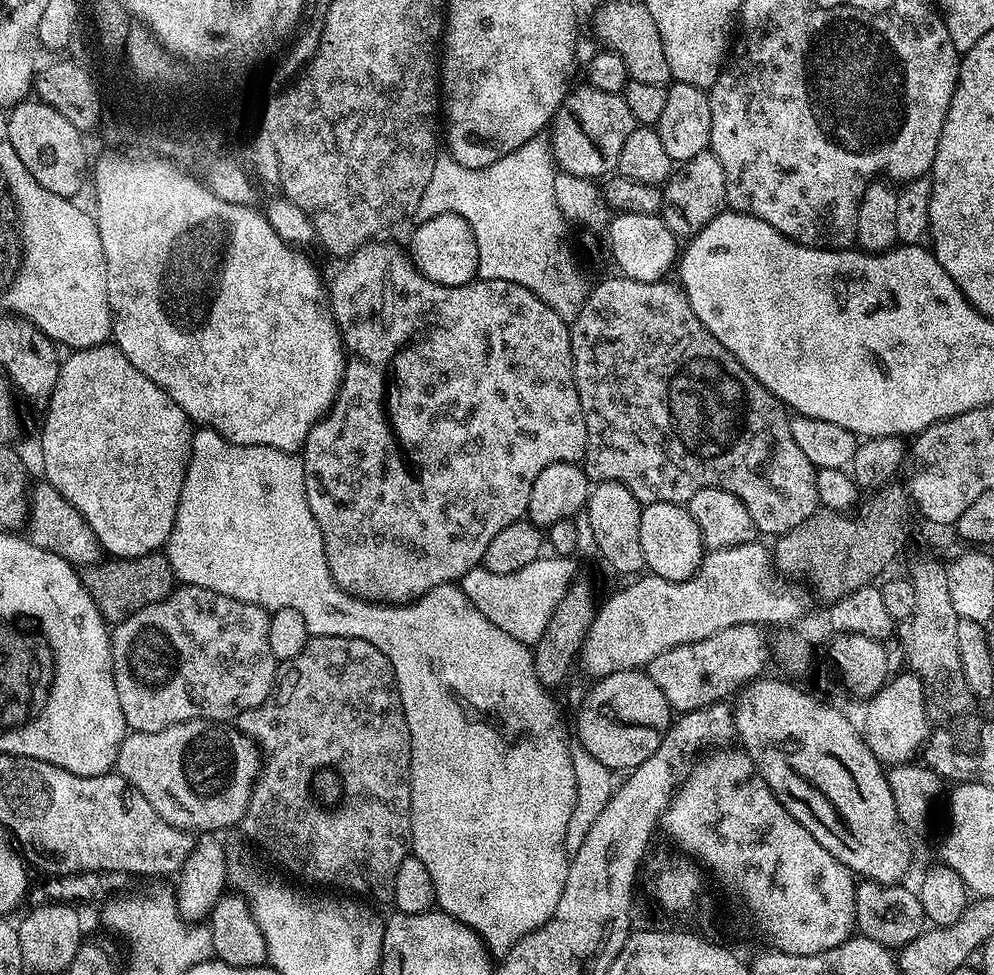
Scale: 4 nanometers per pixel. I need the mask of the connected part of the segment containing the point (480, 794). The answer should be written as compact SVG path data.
M200 426L193 431L192 457L188 459L186 478L182 482L182 494L180 495L180 501L178 502L178 514L174 518L172 533L170 534L170 538L166 545L166 555L170 562L170 566L172 567L173 577L175 577L181 585L193 584L194 586L202 586L206 590L214 590L218 594L226 594L230 598L238 598L242 602L256 604L260 608L267 610L269 613L277 612L283 608L298 610L302 614L302 618L306 618L309 637L329 636L330 638L358 638L359 640L370 642L370 646L378 646L378 650L382 650L382 654L386 654L386 658L394 670L396 689L400 695L402 710L404 711L404 721L408 724L408 729L412 735L412 773L410 774L410 782L412 783L412 847L410 852L411 855L418 858L418 862L422 862L422 866L426 866L426 871L430 873L430 882L434 882L434 894L436 895L436 904L438 905L439 911L454 917L458 922L462 922L467 928L478 933L481 940L484 941L484 947L496 958L505 956L505 954L507 954L507 952L511 950L523 936L530 934L534 930L538 930L547 920L552 918L552 915L556 913L558 898L562 898L562 890L566 886L566 874L568 873L570 854L564 848L564 843L566 842L566 826L570 826L570 814L574 814L576 783L574 782L574 766L572 765L572 748L570 747L570 743L568 744L568 732L564 729L564 720L560 717L560 712L556 709L555 702L548 697L551 695L549 695L545 689L540 687L538 674L534 674L534 658L532 657L533 649L529 647L529 645L518 642L518 638L510 638L510 634L506 634L506 630L498 630L498 626L494 626L494 622L490 622L490 618L486 618L486 614L482 614L482 610L478 610L474 606L474 602L470 602L470 598L466 598L464 591L462 591L455 583L434 586L434 590L430 590L426 595L420 597L419 600L405 603L403 606L385 606L383 603L369 602L363 598L357 598L345 592L343 588L338 586L338 582L334 582L334 578L330 574L330 566L326 562L324 535L318 526L318 522L314 518L314 514L310 514L310 502L306 502L306 482L304 481L303 459L295 452L283 452L277 448L271 448L270 446L235 444L226 439L222 434L215 432L212 428Z

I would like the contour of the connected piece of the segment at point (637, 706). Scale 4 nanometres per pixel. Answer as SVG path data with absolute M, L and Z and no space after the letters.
M647 671L615 672L601 676L580 704L576 720L579 747L585 748L602 766L613 770L637 768L662 742L672 727L674 709L666 702L666 694L654 686Z

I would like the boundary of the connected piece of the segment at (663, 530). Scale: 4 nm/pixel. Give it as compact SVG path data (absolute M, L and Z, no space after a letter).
M670 502L643 505L640 510L640 533L644 562L647 571L653 576L685 580L693 576L704 561L704 539L698 530L698 522L694 522L685 505Z

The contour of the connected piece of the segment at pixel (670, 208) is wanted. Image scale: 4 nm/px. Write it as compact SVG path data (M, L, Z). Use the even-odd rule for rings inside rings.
M711 150L683 161L681 168L684 168L681 172L680 169L673 171L663 185L664 205L659 215L664 217L666 226L677 238L691 238L701 232L719 212L725 211L728 203L726 170Z

